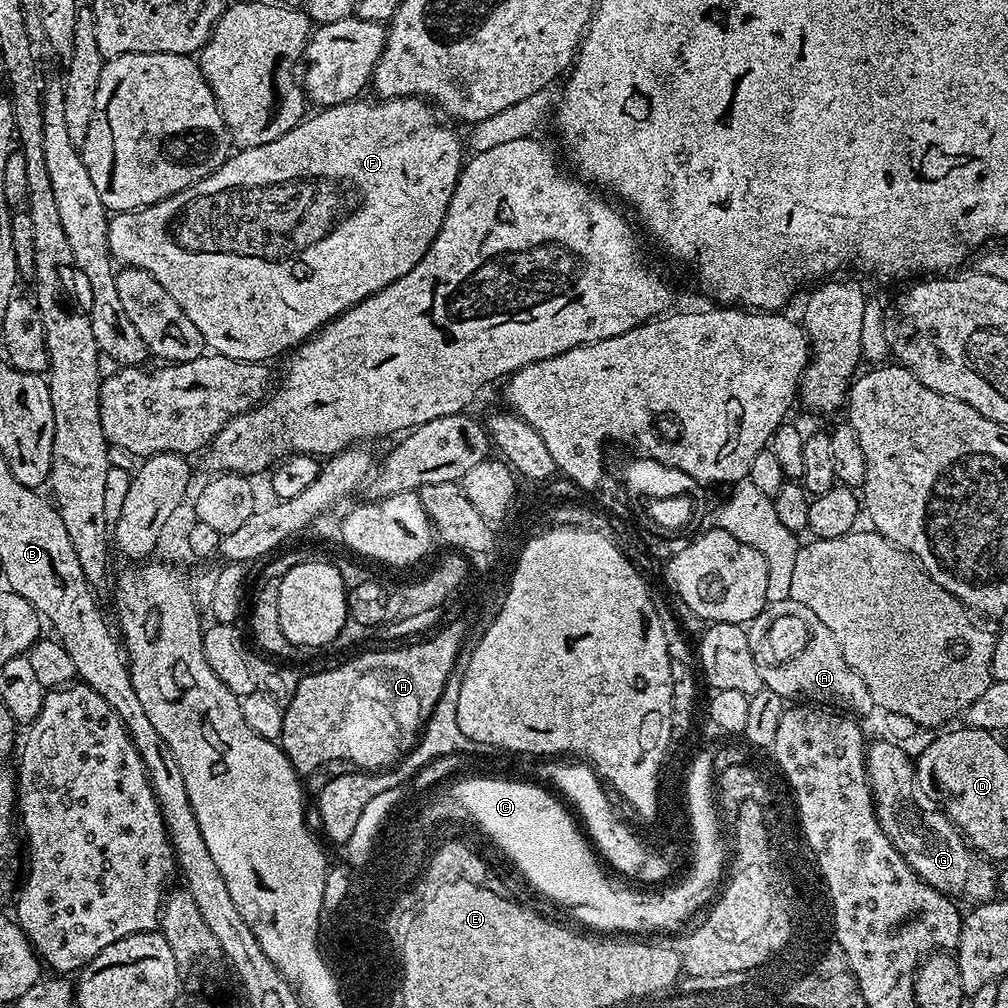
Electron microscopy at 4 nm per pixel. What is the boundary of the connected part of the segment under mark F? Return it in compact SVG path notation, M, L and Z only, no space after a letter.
M394 96L376 102L380 104L371 104L364 99L357 98L348 104L336 104L333 108L317 111L317 116L309 115L282 134L282 138L274 138L274 142L233 151L228 161L214 170L214 174L202 178L202 182L194 182L194 186L170 198L162 198L162 202L154 202L154 206L115 213L108 221L108 241L113 261L130 268L141 268L153 276L162 290L166 290L166 294L182 306L186 318L198 326L201 341L212 347L209 349L230 350L231 355L237 358L251 358L257 362L268 362L271 356L283 357L291 353L293 348L312 339L324 325L341 316L347 308L352 308L370 294L402 278L402 274L410 274L410 270L414 270L446 218L454 186L466 163L466 148L464 152L459 134L451 128L451 123L442 119L441 113L429 101L419 96Z

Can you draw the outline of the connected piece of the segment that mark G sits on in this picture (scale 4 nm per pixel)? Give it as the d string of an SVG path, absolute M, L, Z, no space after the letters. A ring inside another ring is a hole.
M876 740L867 745L866 767L868 769L868 785L872 787L872 802L876 806L876 821L882 826L886 838L902 854L902 858L934 890L938 890L943 896L951 896L957 902L969 900L969 905L986 904L993 899L998 892L998 872L993 861L983 857L963 836L960 829L944 815L943 811L923 812L912 801L912 788L914 792L914 764L908 756L896 744L888 740Z

